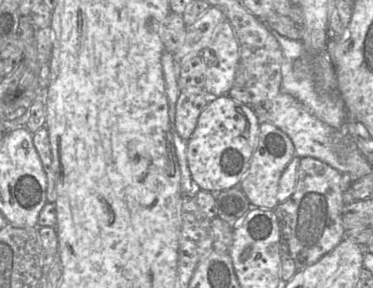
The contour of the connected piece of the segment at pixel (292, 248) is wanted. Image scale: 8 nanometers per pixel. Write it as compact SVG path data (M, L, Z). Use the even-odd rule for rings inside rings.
M303 157L300 159L293 194L274 208L281 231L282 259L289 257L295 263L297 270L303 270L318 262L346 237L346 230L342 223L342 209L345 205L342 193L339 170L316 158Z

